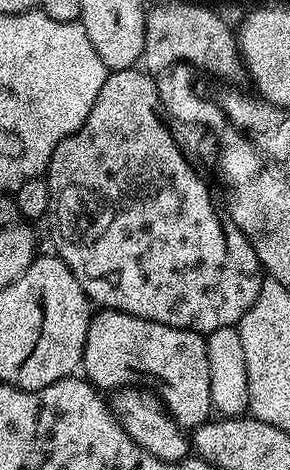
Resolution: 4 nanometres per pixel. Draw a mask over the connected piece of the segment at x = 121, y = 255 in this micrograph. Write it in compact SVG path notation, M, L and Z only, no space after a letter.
M143 68L111 70L106 83L102 83L102 91L98 99L94 99L94 107L90 107L90 115L86 115L86 123L82 123L82 127L78 127L74 135L62 139L58 147L54 147L54 155L50 159L46 174L50 187L50 207L46 226L48 225L49 231L52 232L52 245L56 248L53 249L55 256L63 259L66 267L74 271L74 279L78 279L84 294L88 296L93 306L100 309L117 309L135 317L150 319L154 323L207 335L222 327L239 326L242 315L246 315L254 299L258 299L258 291L266 277L261 270L258 255L254 255L254 247L250 247L246 235L238 231L234 219L218 200L217 194L216 197L212 194L212 189L204 178L205 170L196 169L197 162L195 160L192 162L188 158L187 151L180 146L180 141L172 128L174 128L172 118L160 106L156 81Z

